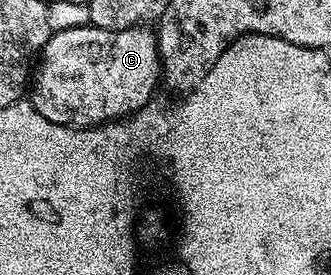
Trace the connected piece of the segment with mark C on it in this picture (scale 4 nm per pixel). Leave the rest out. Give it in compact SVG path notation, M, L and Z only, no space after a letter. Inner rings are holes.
M93 26L58 28L40 53L28 92L29 103L48 118L48 122L69 128L97 128L99 124L109 124L139 112L145 104L151 103L153 96L150 95L160 84L158 37L146 28L149 27L135 26L119 32Z

